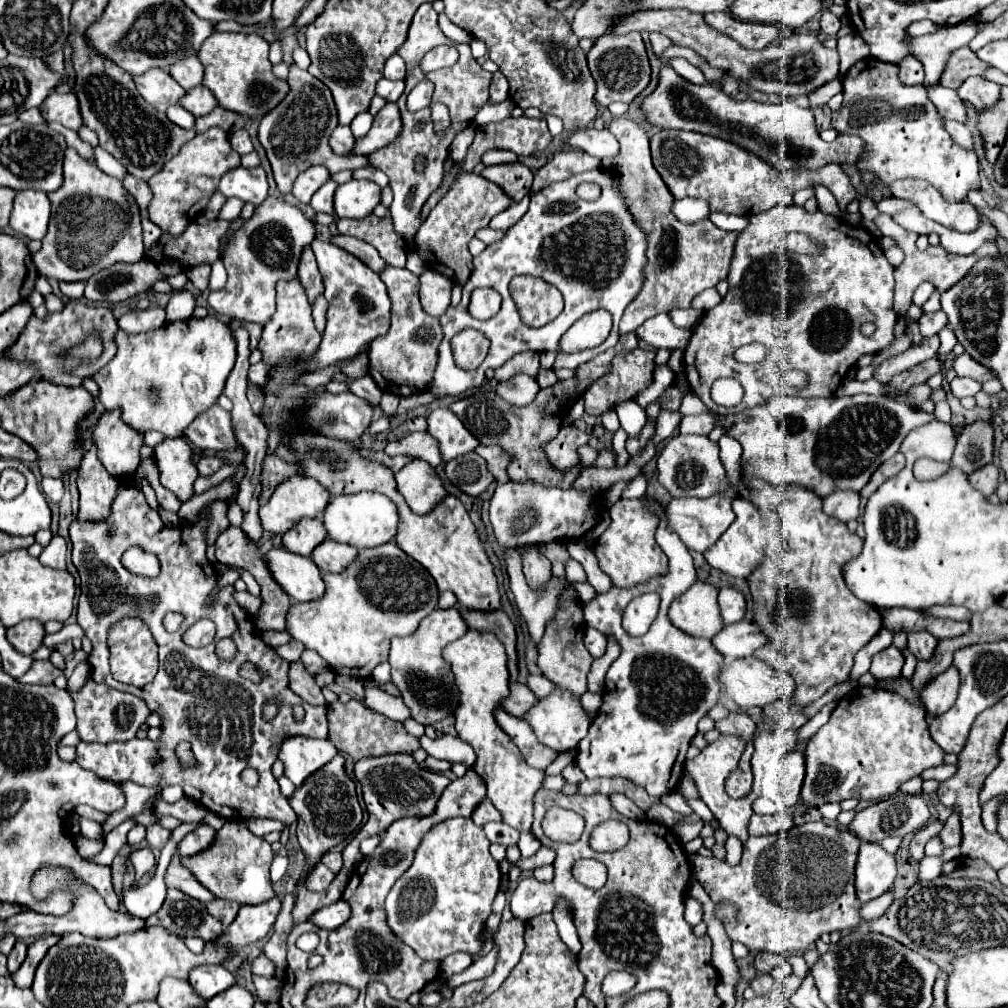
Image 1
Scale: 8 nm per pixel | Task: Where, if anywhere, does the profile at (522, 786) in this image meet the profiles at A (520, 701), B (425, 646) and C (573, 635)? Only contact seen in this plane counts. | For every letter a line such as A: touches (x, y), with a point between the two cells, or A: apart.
A: touches (507, 696)
B: touches (453, 672)
C: apart

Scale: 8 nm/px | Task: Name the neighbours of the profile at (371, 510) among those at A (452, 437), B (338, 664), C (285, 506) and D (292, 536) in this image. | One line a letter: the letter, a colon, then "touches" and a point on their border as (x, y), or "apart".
A: apart
B: touches (376, 546)
C: touches (325, 506)
D: touches (324, 526)

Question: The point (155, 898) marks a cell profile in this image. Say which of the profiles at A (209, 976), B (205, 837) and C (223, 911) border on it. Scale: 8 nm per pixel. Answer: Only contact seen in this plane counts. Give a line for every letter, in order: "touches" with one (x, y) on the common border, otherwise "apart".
A: apart
B: touches (185, 835)
C: apart

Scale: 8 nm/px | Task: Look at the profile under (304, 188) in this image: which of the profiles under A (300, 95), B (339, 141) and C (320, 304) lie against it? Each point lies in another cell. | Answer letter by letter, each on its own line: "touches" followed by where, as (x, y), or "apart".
A: touches (306, 169)
B: apart
C: apart

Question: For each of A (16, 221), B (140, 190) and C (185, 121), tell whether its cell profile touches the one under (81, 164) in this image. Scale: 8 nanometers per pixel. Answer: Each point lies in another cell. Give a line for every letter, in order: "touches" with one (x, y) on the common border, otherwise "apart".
A: touches (49, 216)
B: touches (131, 196)
C: apart

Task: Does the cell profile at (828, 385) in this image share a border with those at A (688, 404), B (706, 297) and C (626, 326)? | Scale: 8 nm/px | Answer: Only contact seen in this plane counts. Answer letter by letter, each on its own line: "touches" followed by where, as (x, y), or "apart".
A: touches (702, 401)
B: touches (714, 305)
C: touches (732, 257)

